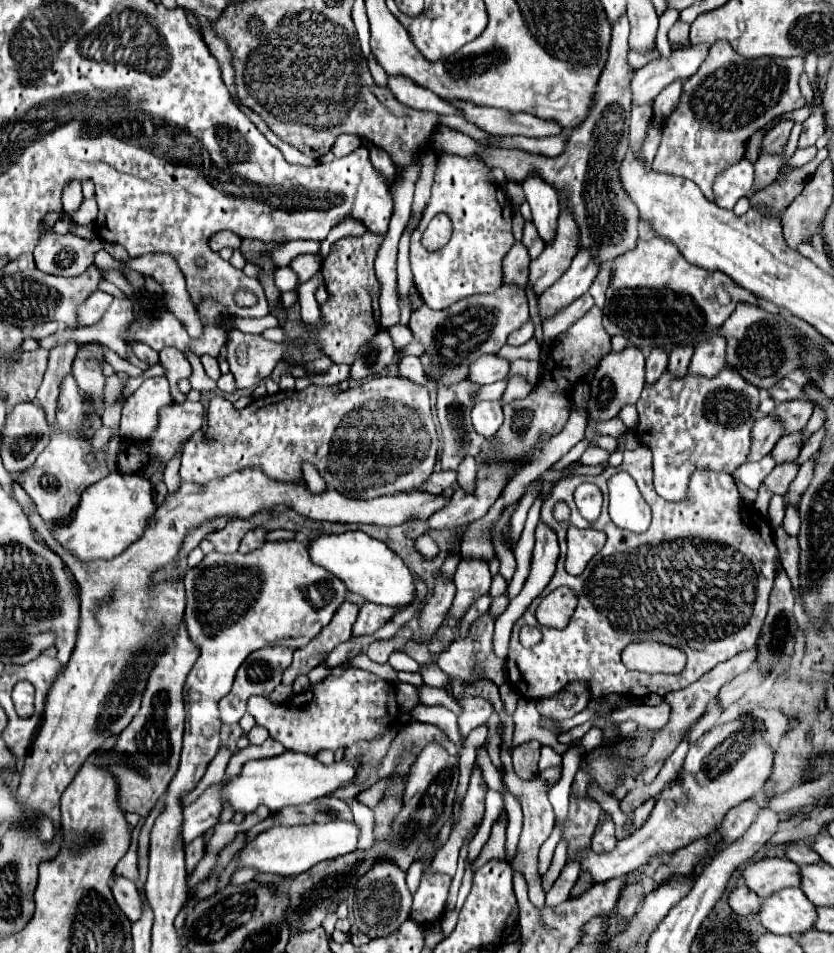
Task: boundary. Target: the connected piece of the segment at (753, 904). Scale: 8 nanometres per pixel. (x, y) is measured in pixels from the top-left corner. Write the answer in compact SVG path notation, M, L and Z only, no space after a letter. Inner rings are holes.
M739 885L729 895L729 905L737 915L753 915L761 909L761 897L755 895L755 891L749 891L749 887Z

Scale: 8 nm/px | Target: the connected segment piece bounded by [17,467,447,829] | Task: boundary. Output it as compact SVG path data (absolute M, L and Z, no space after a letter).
M253 467L231 473L225 479L211 481L205 487L181 483L181 487L173 495L167 495L167 499L157 507L149 527L145 529L145 535L141 535L137 543L129 545L121 555L109 561L95 563L77 561L57 545L49 527L37 513L31 517L33 527L73 571L81 587L81 615L75 649L69 663L57 677L57 683L49 691L41 731L19 775L21 779L17 787L17 801L21 807L25 807L27 815L45 815L53 821L55 829L61 829L61 793L73 781L85 759L109 737L119 735L141 709L141 695L145 691L149 673L155 667L155 659L161 657L161 651L165 651L167 643L173 643L185 613L183 579L179 577L175 581L155 583L153 575L179 559L185 535L193 531L197 523L207 523L217 515L249 519L257 511L275 507L279 503L285 503L293 511L311 519L393 527L411 519L431 517L447 503L447 499L419 491L395 493L371 501L345 499L337 491L311 495L303 485L271 481L263 475L263 471Z

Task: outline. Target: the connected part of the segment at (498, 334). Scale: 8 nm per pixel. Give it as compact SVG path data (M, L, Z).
M509 283L489 295L465 297L443 311L433 311L423 305L411 313L409 329L425 349L419 359L429 381L449 387L465 379L465 371L469 371L473 359L479 359L483 353L497 353L505 345L507 335L527 321L529 309L525 289Z

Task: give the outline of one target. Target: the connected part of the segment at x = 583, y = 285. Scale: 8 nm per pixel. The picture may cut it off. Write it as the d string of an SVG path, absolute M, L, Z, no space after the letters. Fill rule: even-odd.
M581 249L569 269L539 297L539 315L549 317L589 291L601 263L591 249Z

